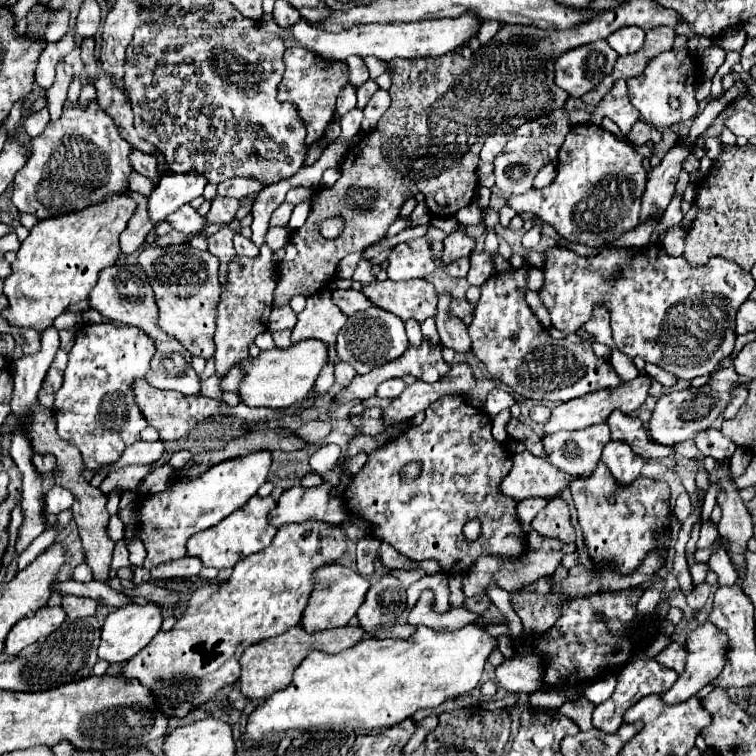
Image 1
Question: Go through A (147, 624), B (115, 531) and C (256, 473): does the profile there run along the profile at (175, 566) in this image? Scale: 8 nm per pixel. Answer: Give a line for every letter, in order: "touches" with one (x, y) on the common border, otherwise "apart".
A: apart
B: apart
C: touches (167, 562)

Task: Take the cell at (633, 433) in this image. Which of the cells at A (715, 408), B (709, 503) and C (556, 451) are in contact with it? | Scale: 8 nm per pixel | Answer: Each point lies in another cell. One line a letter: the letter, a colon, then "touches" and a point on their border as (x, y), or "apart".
A: touches (656, 441)
B: apart
C: touches (609, 429)

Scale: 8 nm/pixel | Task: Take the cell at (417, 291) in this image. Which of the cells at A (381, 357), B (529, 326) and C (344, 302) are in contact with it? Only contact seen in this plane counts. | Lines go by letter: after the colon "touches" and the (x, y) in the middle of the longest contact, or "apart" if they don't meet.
A: touches (390, 312)
B: apart
C: touches (367, 297)

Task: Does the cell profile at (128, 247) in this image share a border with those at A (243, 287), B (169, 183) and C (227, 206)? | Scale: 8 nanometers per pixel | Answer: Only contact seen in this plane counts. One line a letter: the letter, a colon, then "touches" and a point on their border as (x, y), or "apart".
A: apart
B: touches (148, 213)
C: apart

